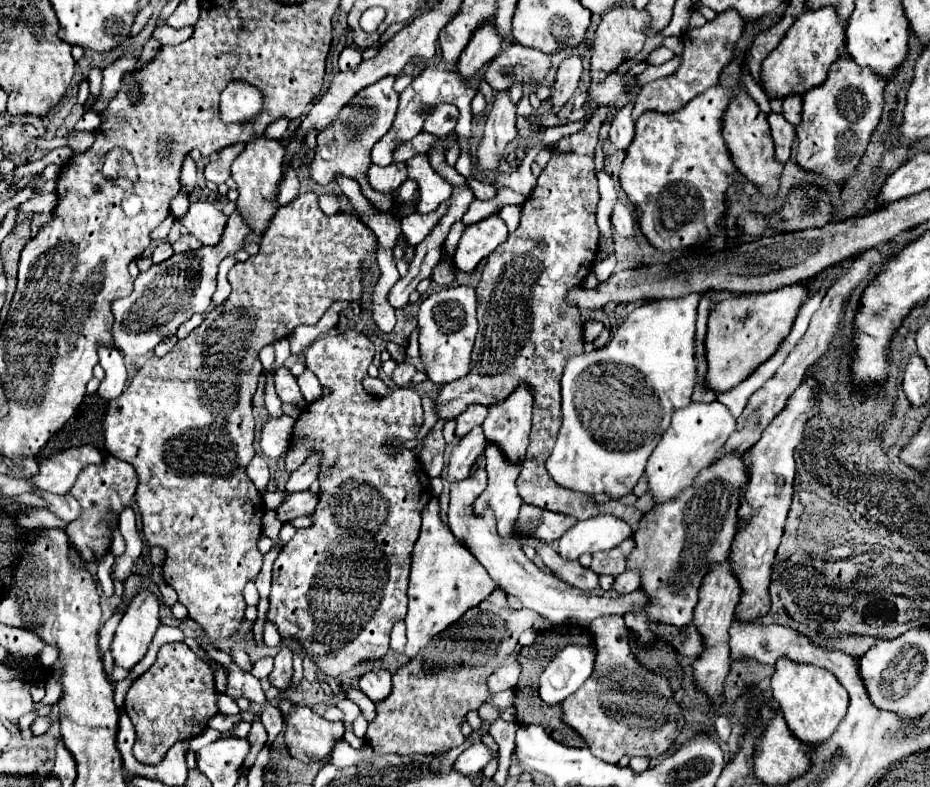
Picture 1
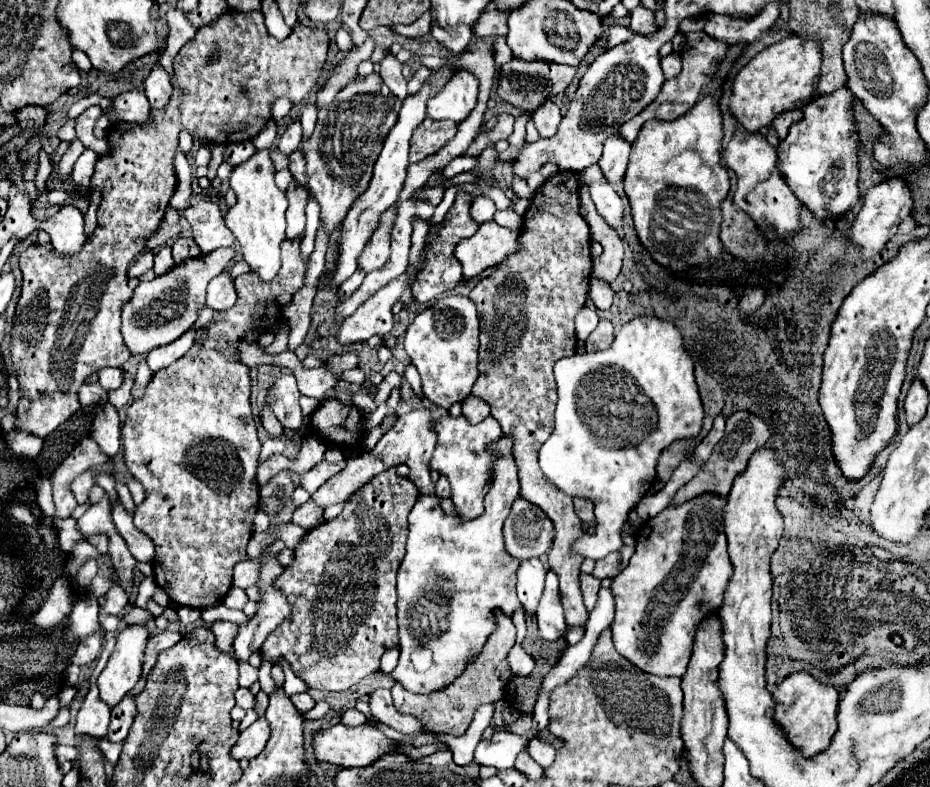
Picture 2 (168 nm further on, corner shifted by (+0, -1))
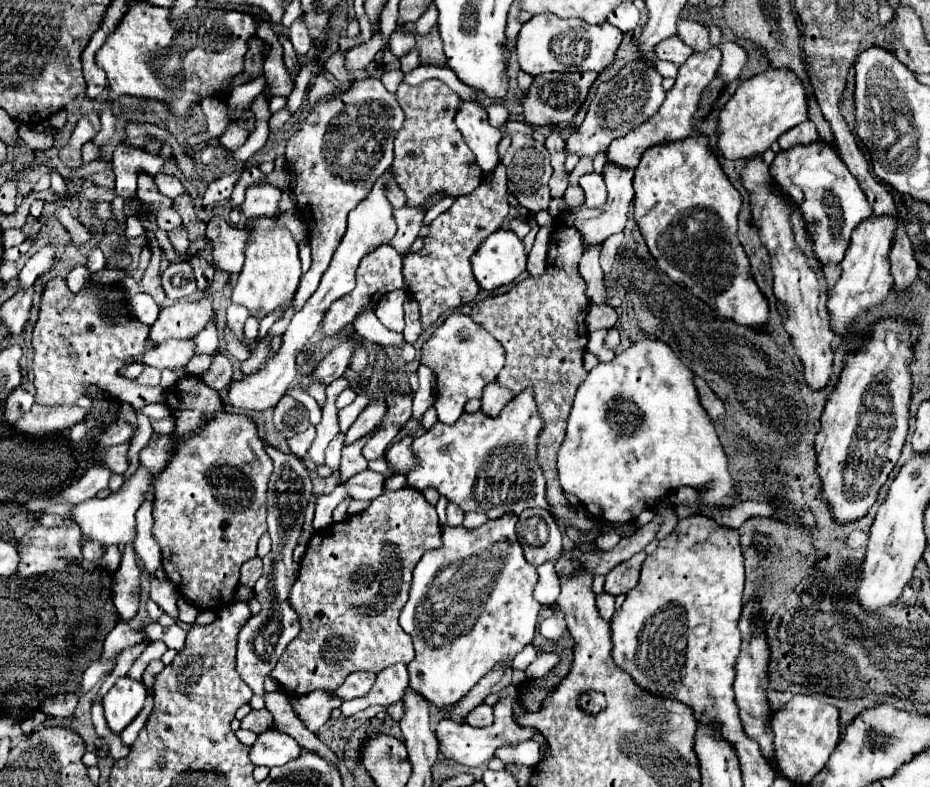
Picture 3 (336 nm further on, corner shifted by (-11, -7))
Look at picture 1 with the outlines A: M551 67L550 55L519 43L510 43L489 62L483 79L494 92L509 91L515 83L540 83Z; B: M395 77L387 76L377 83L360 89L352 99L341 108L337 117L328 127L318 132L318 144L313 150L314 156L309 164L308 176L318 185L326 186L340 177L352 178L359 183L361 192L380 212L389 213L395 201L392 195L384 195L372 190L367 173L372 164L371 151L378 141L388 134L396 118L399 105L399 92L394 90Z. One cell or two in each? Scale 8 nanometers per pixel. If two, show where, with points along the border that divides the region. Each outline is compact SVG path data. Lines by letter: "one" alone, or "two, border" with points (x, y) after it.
A: one
B: one

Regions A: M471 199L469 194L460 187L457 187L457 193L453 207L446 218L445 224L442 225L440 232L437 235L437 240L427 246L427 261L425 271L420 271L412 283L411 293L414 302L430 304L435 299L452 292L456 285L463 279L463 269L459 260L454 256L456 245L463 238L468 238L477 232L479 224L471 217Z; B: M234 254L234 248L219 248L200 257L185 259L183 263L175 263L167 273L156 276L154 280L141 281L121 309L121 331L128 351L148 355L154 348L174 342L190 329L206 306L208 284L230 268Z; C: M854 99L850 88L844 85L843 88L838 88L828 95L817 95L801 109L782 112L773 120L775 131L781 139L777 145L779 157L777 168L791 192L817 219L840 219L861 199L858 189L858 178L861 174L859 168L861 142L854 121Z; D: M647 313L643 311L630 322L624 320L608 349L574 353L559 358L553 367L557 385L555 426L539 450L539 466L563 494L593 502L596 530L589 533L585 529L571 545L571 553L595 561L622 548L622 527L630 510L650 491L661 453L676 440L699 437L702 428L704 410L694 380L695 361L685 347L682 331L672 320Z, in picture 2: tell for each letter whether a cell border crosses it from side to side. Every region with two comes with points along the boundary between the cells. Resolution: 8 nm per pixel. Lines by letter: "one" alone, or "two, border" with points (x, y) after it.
A: one
B: one
C: two, border (801, 109), (802, 116), (788, 129), (782, 139)
D: one

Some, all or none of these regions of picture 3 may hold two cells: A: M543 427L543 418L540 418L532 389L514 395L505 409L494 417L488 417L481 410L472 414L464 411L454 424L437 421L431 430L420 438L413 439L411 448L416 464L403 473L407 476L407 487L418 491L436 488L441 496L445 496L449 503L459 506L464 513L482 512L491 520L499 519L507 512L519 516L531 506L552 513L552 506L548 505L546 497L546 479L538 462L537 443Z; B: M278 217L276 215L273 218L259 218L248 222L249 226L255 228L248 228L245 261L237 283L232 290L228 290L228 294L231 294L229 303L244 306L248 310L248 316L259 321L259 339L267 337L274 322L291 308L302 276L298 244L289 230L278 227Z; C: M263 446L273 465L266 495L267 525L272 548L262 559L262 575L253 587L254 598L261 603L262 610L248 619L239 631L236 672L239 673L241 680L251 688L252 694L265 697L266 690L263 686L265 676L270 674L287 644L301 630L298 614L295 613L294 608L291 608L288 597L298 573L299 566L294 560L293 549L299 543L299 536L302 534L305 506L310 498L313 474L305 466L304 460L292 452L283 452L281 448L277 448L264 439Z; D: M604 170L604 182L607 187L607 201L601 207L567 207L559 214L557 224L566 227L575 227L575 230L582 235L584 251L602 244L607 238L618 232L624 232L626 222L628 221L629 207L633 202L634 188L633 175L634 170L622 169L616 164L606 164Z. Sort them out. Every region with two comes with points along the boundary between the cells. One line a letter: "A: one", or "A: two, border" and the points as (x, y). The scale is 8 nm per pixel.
A: one
B: two, border (279, 318), (278, 314), (280, 311), (275, 309), (258, 320)
C: one
D: one

